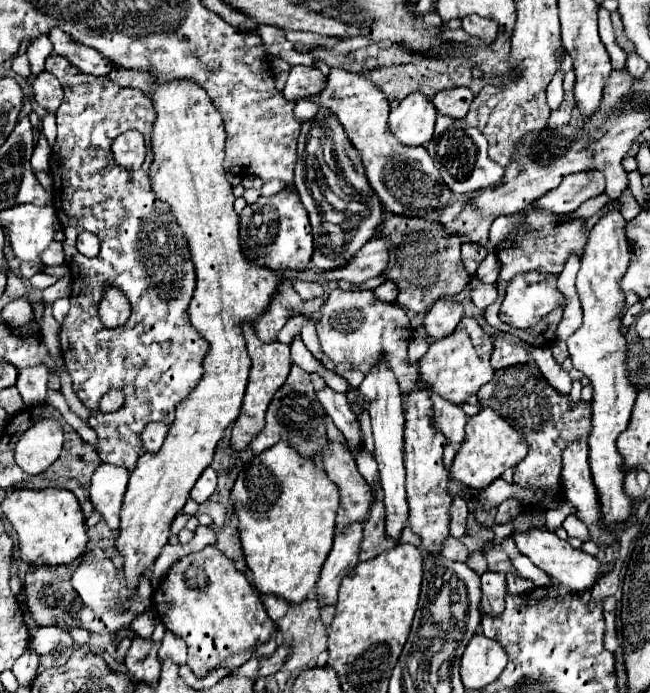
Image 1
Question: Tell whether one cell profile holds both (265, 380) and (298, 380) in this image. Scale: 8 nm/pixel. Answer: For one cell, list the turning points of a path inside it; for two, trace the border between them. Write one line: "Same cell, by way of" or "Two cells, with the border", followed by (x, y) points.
Two cells, with the border (250, 446), (251, 440), (254, 440), (254, 437), (257, 437), (265, 427), (265, 414), (268, 405), (275, 392), (286, 382), (293, 364)

